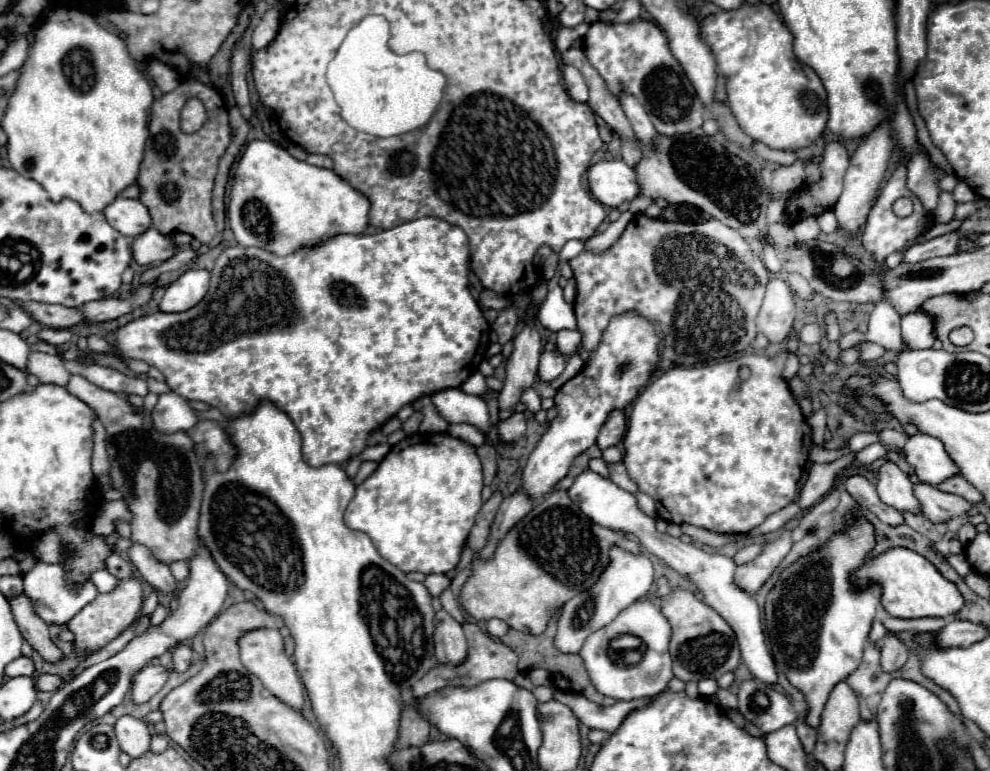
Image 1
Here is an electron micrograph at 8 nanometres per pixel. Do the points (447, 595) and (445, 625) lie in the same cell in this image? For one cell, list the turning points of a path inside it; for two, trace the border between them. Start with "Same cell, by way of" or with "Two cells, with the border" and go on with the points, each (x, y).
Two cells, with the border (442, 609), (445, 610), (445, 612), (451, 614), (451, 616), (455, 620), (457, 620), (459, 624), (462, 625)

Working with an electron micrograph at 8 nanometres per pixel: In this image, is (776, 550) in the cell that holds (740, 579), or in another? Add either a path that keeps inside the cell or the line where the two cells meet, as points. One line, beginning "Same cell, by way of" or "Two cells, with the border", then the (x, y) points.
Same cell, by way of (765, 571)

